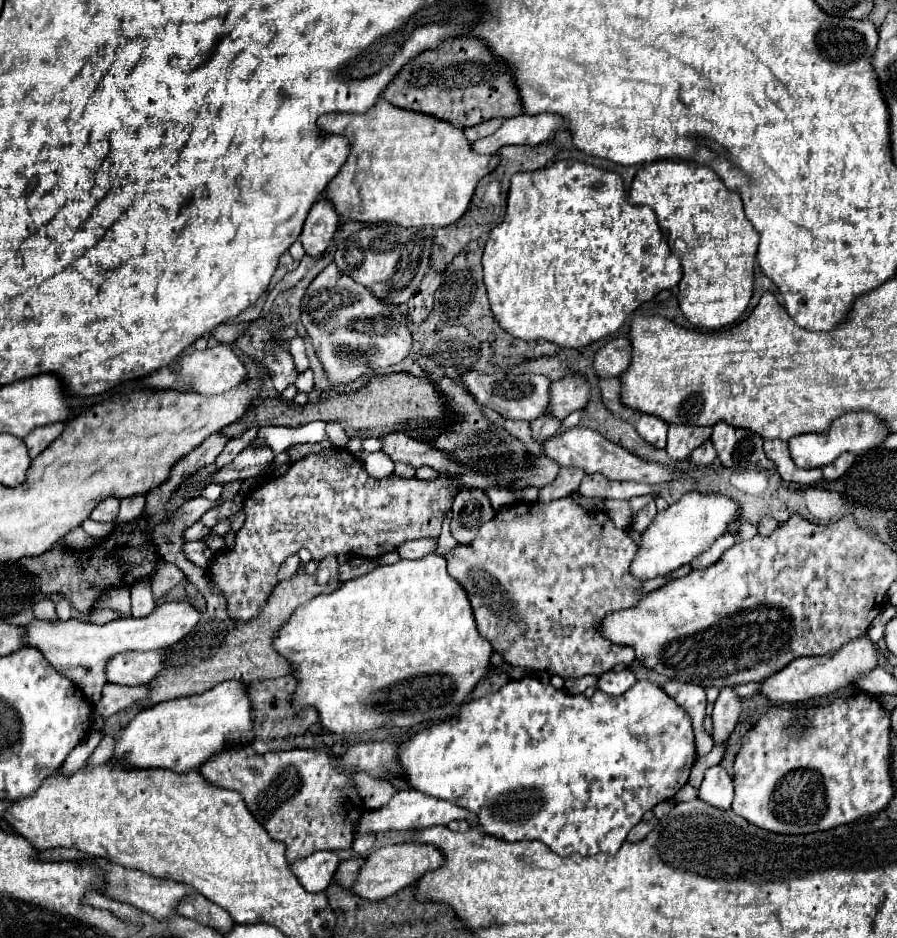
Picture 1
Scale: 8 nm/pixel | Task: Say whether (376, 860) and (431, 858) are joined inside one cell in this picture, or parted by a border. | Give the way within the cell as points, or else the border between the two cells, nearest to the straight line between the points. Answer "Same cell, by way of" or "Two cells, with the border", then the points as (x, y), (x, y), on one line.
Same cell, by way of (376, 856), (424, 850)

